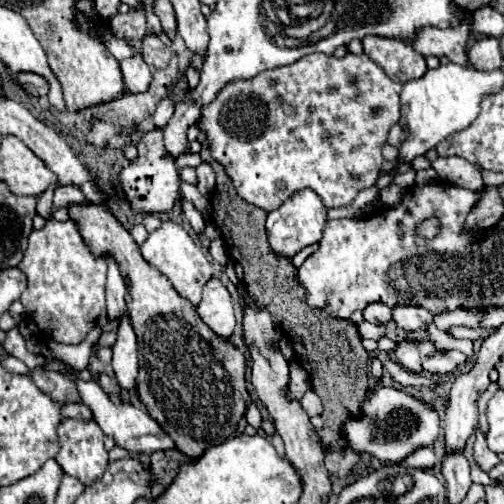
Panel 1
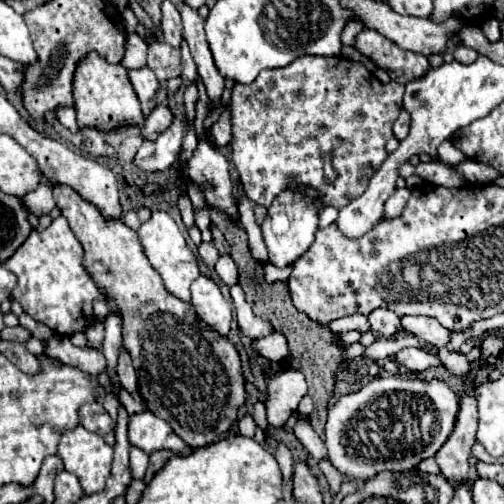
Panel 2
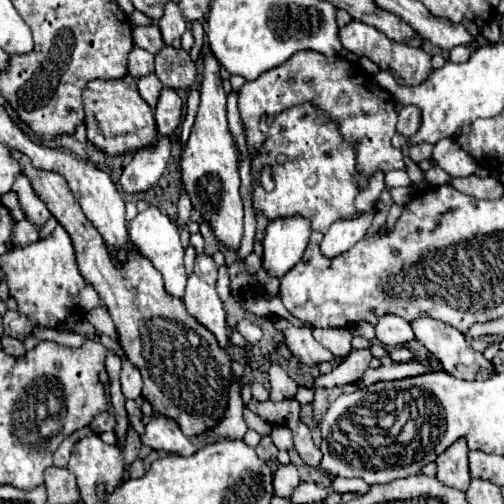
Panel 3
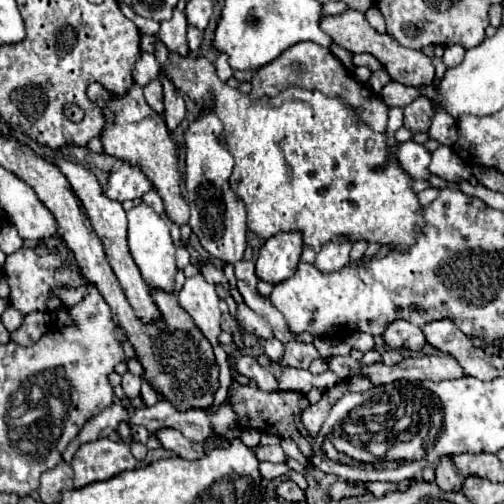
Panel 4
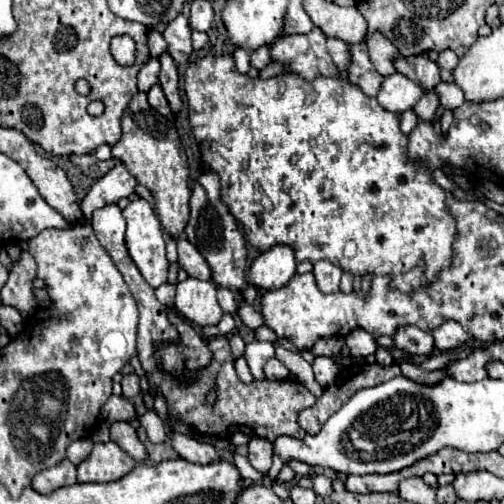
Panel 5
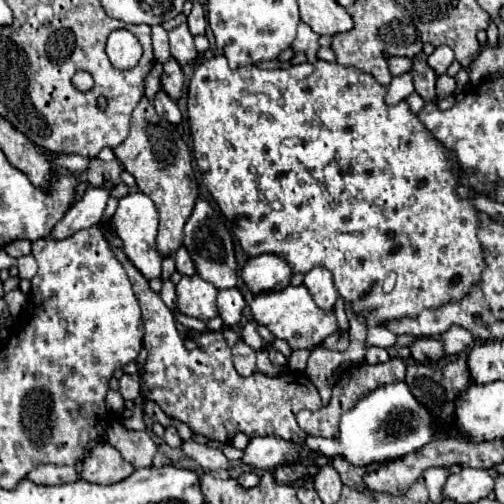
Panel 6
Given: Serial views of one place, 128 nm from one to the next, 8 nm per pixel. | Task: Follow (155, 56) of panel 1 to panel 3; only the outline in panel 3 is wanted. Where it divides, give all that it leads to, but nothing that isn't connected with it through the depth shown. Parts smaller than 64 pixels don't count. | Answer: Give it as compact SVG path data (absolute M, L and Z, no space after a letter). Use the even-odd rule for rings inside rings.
M166 46L156 54L154 60L156 60L156 76L164 86L178 90L190 88L196 82L198 70L188 52Z

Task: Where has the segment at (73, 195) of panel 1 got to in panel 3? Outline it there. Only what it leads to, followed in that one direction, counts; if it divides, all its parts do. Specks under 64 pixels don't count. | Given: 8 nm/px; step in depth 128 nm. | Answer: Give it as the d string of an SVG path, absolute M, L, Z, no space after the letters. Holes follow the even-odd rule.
M16 176L16 184L12 186L12 192L16 192L18 202L22 212L26 214L26 220L30 220L36 226L44 226L46 220L50 218L48 208L44 206L44 202L36 196L36 192L30 186L30 180L26 176Z

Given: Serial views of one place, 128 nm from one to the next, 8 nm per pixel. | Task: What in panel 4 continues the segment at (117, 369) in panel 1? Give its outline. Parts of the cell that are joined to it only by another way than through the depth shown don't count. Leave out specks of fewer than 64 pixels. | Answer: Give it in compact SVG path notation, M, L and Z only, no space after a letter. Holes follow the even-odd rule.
M126 372L126 374L122 376L122 388L124 388L124 392L126 392L128 398L140 396L140 382L142 382L142 378L140 378L140 376L134 376L134 374L130 374L130 372Z

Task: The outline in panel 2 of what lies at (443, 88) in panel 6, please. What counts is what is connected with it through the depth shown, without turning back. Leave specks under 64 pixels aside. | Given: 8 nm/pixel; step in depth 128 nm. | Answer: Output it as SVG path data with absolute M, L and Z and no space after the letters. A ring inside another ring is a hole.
M402 110L400 116L398 116L398 120L394 122L394 136L398 140L404 140L408 136L408 130L410 130L410 116L408 116L406 110Z

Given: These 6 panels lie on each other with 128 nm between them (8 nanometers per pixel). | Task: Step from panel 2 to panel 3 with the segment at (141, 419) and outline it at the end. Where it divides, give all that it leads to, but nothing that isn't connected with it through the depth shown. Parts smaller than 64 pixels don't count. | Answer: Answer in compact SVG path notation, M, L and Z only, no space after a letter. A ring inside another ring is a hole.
M160 414L146 424L142 444L154 450L164 450L178 456L192 456L198 450L198 444L186 438L174 420L168 420L166 416L160 416Z

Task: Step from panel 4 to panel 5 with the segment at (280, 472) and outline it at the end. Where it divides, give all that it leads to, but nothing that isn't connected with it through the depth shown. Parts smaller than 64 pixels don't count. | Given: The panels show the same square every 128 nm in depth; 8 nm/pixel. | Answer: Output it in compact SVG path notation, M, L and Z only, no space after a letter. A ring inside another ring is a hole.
M254 436L250 440L250 446L248 446L248 462L258 470L258 472L268 472L270 466L272 466L272 446L268 440L264 438L258 438Z

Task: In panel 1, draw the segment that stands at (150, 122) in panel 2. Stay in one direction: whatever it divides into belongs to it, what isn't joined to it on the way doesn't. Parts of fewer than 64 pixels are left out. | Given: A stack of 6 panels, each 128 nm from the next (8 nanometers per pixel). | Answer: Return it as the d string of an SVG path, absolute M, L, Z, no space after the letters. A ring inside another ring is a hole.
M152 128L148 130L140 142L138 148L138 160L130 164L130 168L124 168L120 174L120 184L124 188L124 194L128 202L132 204L134 212L168 212L172 210L174 202L182 198L180 194L180 176L174 166L174 162L166 156L164 144L162 144L162 130Z

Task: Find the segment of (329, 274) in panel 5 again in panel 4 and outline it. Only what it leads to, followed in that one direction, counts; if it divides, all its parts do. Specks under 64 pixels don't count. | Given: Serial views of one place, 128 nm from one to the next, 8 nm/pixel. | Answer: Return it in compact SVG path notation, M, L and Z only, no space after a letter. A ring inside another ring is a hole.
M328 242L318 252L314 266L320 268L320 272L336 272L348 264L350 248L352 248L350 242L340 242L340 244Z

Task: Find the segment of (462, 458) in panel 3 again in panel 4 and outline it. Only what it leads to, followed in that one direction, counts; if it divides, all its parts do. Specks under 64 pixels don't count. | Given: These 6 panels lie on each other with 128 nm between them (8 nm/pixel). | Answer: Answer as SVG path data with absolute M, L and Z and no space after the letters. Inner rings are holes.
M450 456L440 458L440 462L436 464L436 484L438 484L438 488L446 490L446 492L458 492L462 488L462 480L464 478L456 472Z

